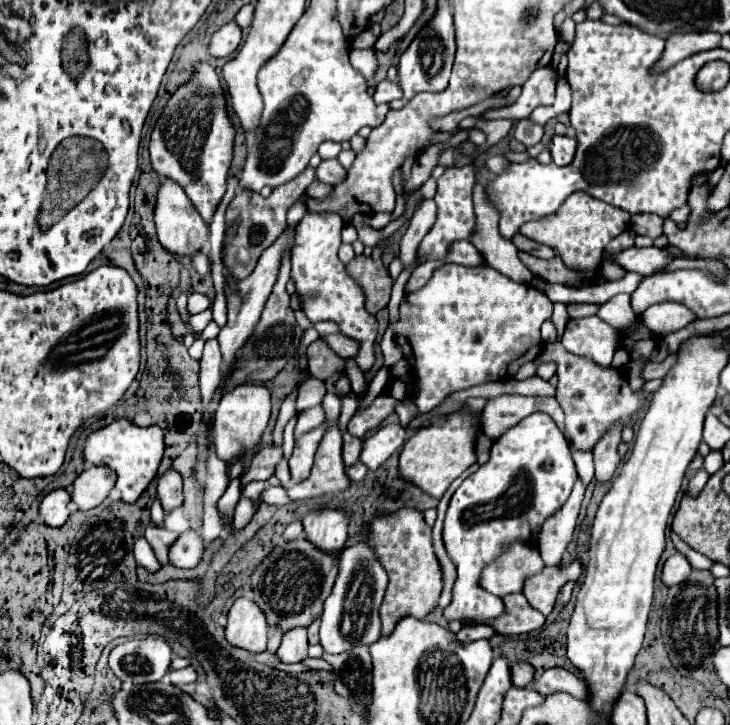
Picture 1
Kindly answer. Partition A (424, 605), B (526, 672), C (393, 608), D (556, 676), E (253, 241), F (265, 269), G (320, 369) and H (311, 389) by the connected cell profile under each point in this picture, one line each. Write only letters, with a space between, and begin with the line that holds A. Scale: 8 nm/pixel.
A C
B
D
E
F
G
H

